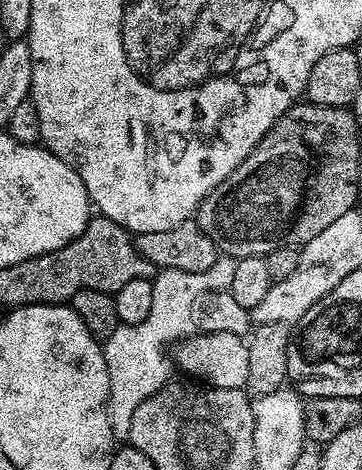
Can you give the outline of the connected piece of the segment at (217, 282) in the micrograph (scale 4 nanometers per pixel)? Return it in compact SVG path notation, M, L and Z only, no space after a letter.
M218 257L215 265L203 273L187 273L179 269L164 269L156 272L151 293L151 313L139 325L126 327L118 325L115 333L104 340L105 360L109 374L109 400L107 401L107 417L111 421L111 433L114 440L128 440L131 429L131 417L135 417L135 409L147 401L159 389L170 382L174 364L165 356L165 346L194 334L195 308L199 297L208 291L228 291L231 285L231 273L234 260L229 257Z

